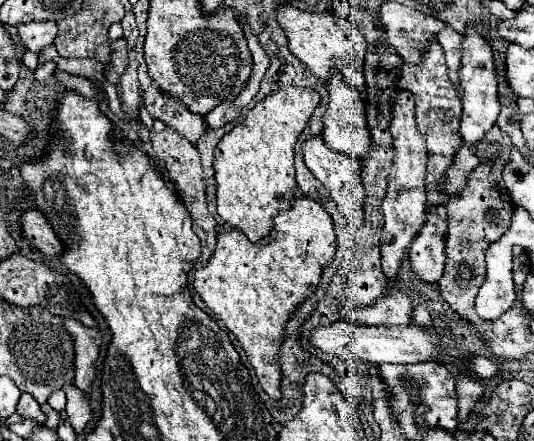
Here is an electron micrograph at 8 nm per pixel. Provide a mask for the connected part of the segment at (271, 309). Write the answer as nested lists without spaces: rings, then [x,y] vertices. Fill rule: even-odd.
[[[295,198],[291,210],[273,218],[273,230],[259,242],[249,242],[239,230],[219,232],[217,248],[207,266],[195,272],[195,290],[203,302],[223,320],[243,346],[257,372],[261,388],[279,398],[279,346],[283,326],[293,310],[315,290],[321,270],[333,258],[335,232],[331,216],[311,198]]]

